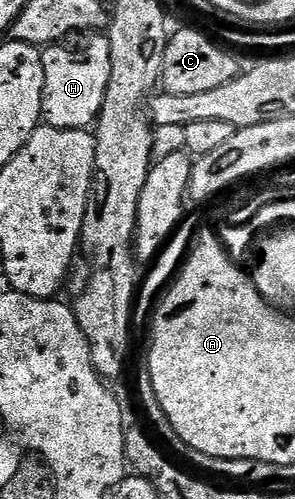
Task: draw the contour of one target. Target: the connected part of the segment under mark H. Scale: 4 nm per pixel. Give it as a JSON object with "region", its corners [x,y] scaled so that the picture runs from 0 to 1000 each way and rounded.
{"region":[[[325,72],[312,80],[302,92],[271,92],[261,100],[241,100],[231,88],[180,88],[146,102],[149,182],[136,226],[159,251],[295,261],[336,236],[380,142],[373,88],[353,72]]]}

